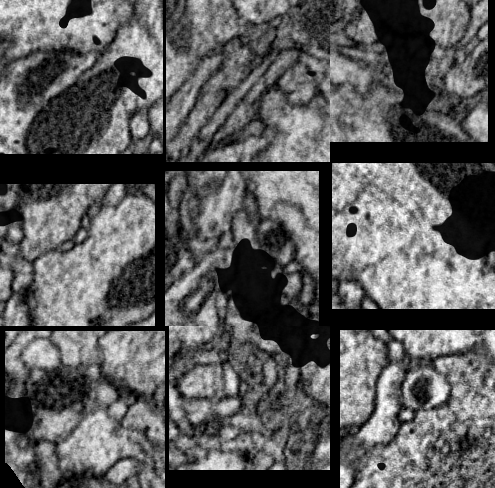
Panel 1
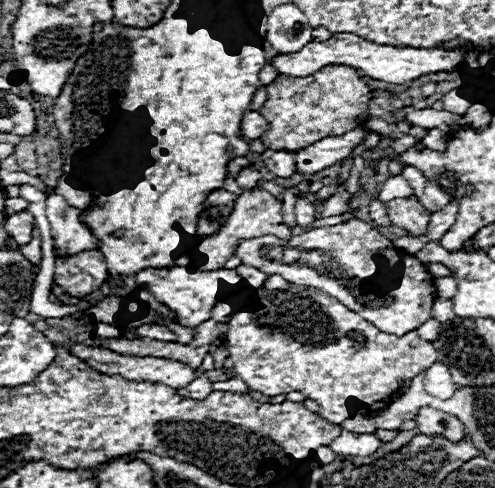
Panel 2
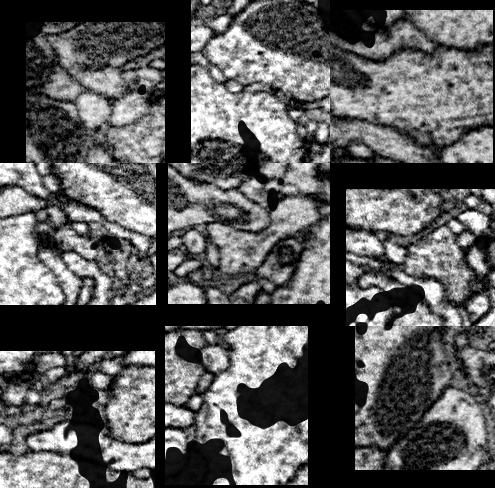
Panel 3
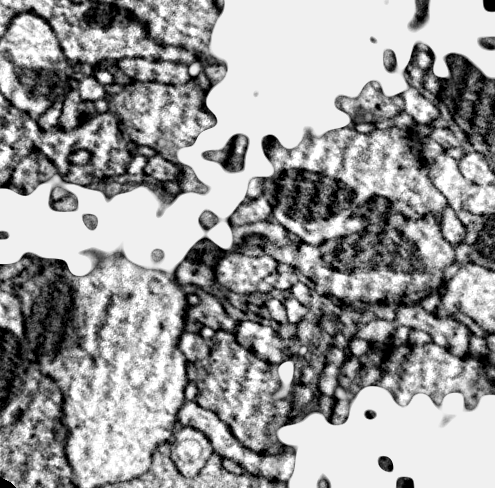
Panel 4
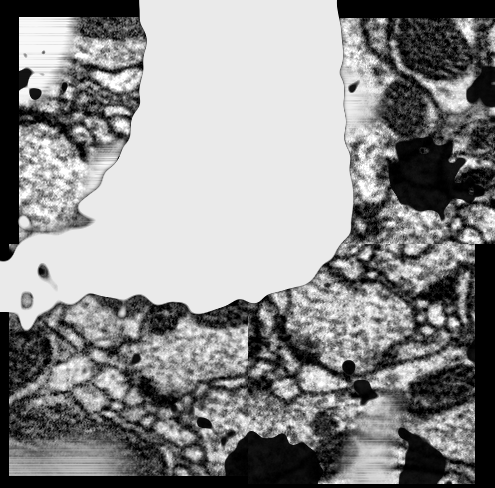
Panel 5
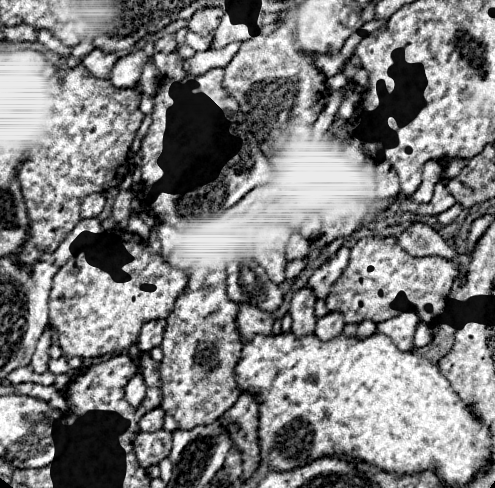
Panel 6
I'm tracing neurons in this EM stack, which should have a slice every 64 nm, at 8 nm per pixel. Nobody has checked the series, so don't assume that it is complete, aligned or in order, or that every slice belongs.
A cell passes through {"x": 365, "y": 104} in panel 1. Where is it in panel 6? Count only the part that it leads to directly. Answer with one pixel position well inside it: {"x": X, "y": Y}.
{"x": 396, "y": 411}

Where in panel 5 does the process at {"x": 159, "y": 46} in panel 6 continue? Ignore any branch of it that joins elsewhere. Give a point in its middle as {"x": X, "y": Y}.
{"x": 132, "y": 414}

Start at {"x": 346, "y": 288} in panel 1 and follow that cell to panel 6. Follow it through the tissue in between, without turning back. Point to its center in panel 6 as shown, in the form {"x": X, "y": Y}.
{"x": 329, "y": 326}

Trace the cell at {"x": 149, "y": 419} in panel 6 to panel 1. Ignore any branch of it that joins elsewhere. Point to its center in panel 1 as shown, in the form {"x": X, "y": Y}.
{"x": 366, "y": 27}

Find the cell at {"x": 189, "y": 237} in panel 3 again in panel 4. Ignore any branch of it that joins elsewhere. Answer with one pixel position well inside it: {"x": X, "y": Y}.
{"x": 286, "y": 280}

